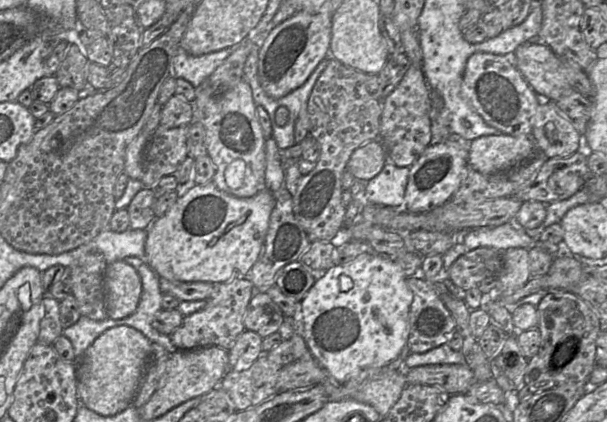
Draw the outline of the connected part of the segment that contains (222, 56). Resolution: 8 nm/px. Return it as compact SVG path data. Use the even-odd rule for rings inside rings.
M178 47L172 62L172 76L175 79L183 78L198 88L231 54L232 48L208 54L193 56Z

